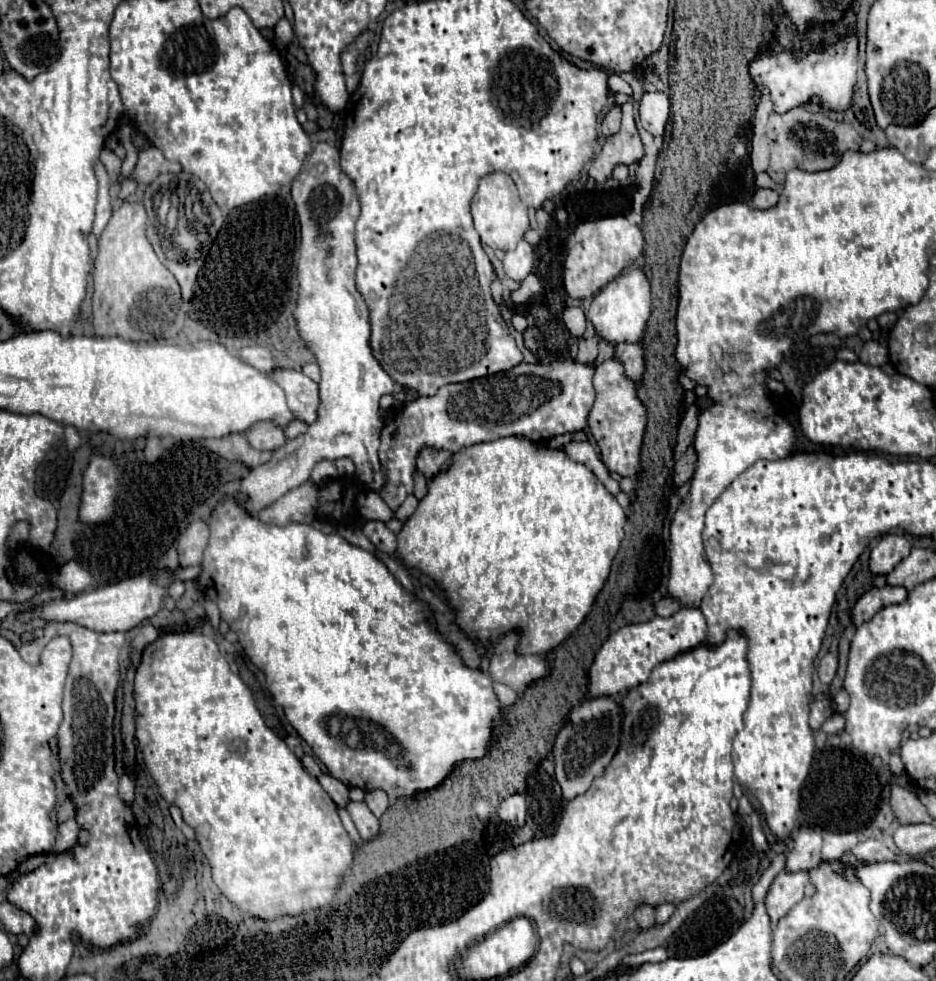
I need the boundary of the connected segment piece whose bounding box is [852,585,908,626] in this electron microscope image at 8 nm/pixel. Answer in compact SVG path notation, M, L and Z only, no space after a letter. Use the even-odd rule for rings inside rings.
M885 585L881 588L872 588L858 598L858 602L852 608L852 622L854 626L862 626L862 622L868 622L882 606L900 604L906 600L906 588L902 586Z

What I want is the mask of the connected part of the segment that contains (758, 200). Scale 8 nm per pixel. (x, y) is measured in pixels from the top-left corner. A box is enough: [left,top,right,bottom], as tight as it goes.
[752,190,778,210]

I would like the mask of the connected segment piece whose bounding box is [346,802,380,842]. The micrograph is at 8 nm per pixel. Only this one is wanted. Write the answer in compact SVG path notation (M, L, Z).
M350 802L346 806L346 810L352 816L352 820L354 820L354 824L356 824L362 840L372 842L374 838L378 838L378 830L380 830L378 822L380 820L368 810L368 806L364 802Z

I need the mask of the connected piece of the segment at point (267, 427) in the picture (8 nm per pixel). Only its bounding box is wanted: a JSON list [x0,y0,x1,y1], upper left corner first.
[246,422,286,452]

